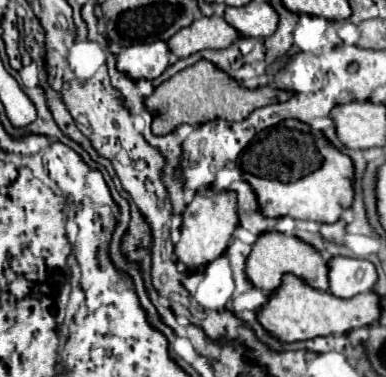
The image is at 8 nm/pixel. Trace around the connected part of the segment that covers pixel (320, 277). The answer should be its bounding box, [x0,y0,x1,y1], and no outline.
[245,232,327,292]

